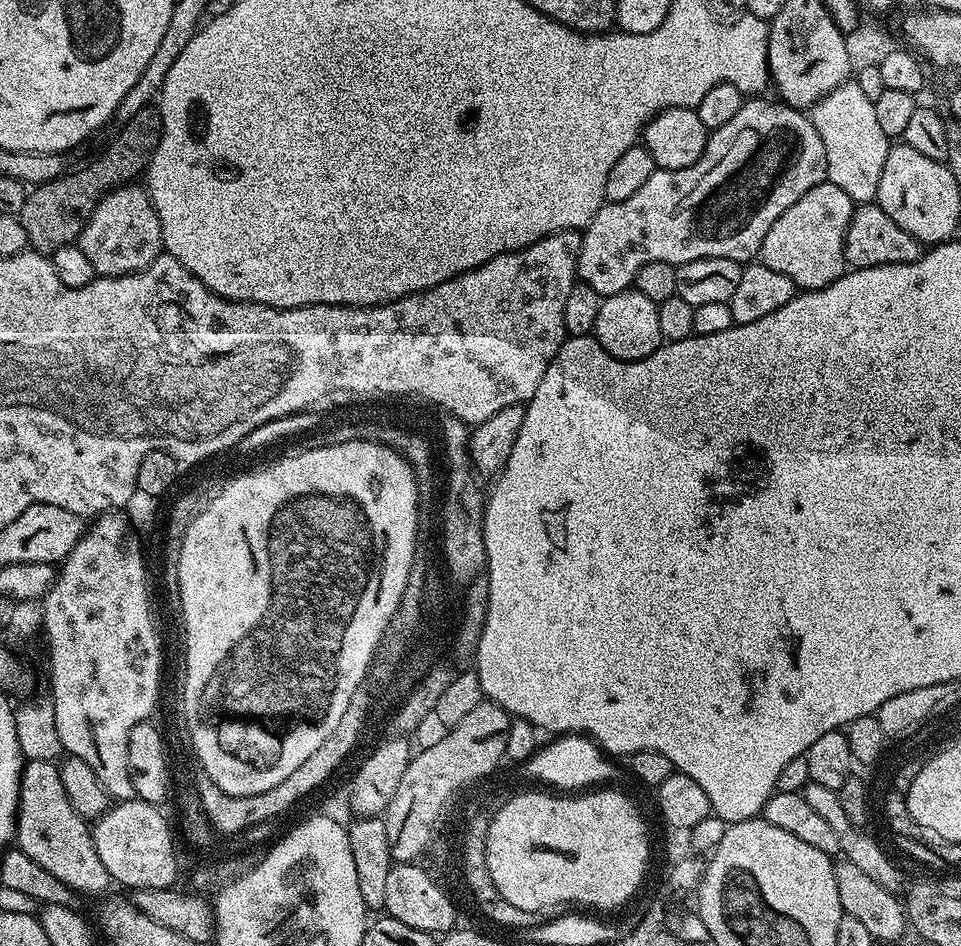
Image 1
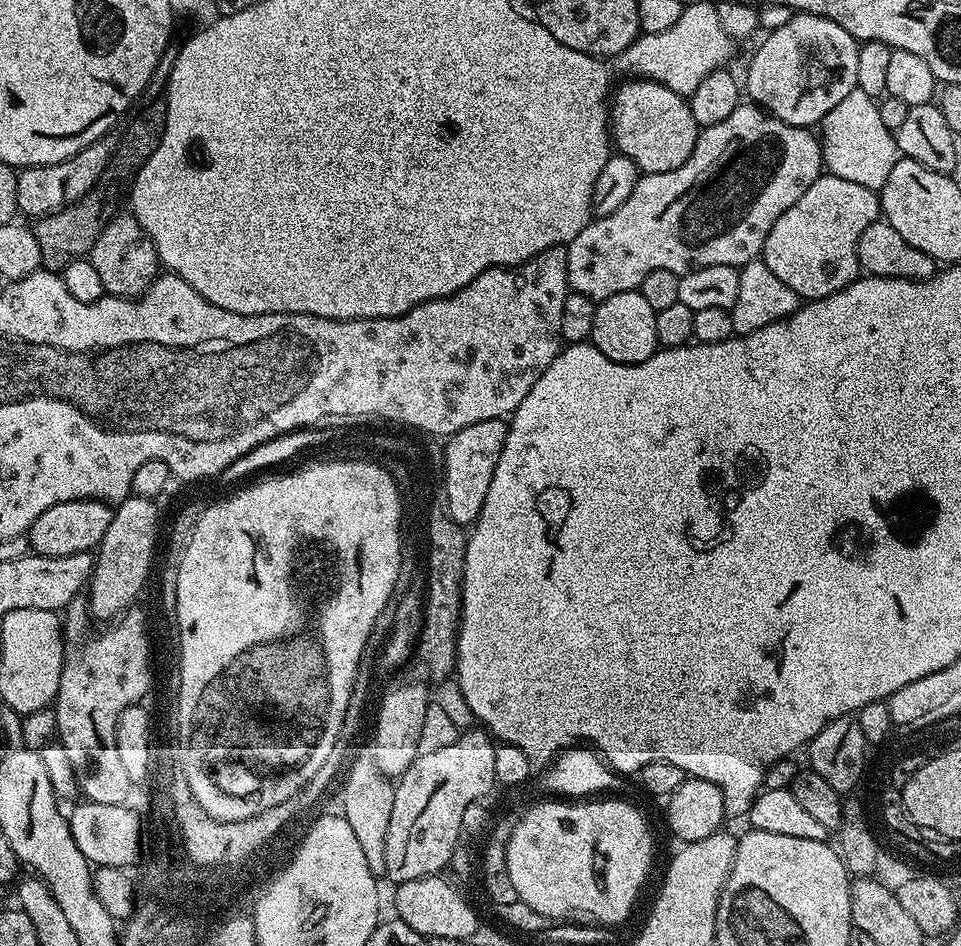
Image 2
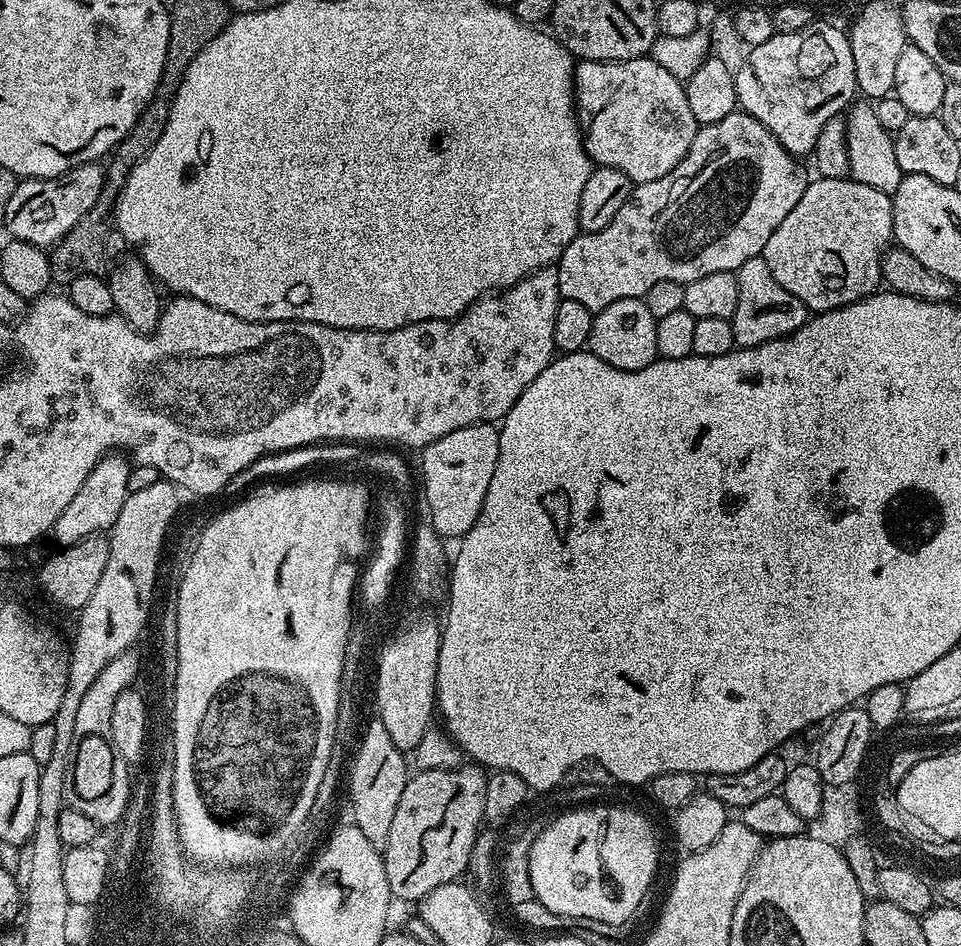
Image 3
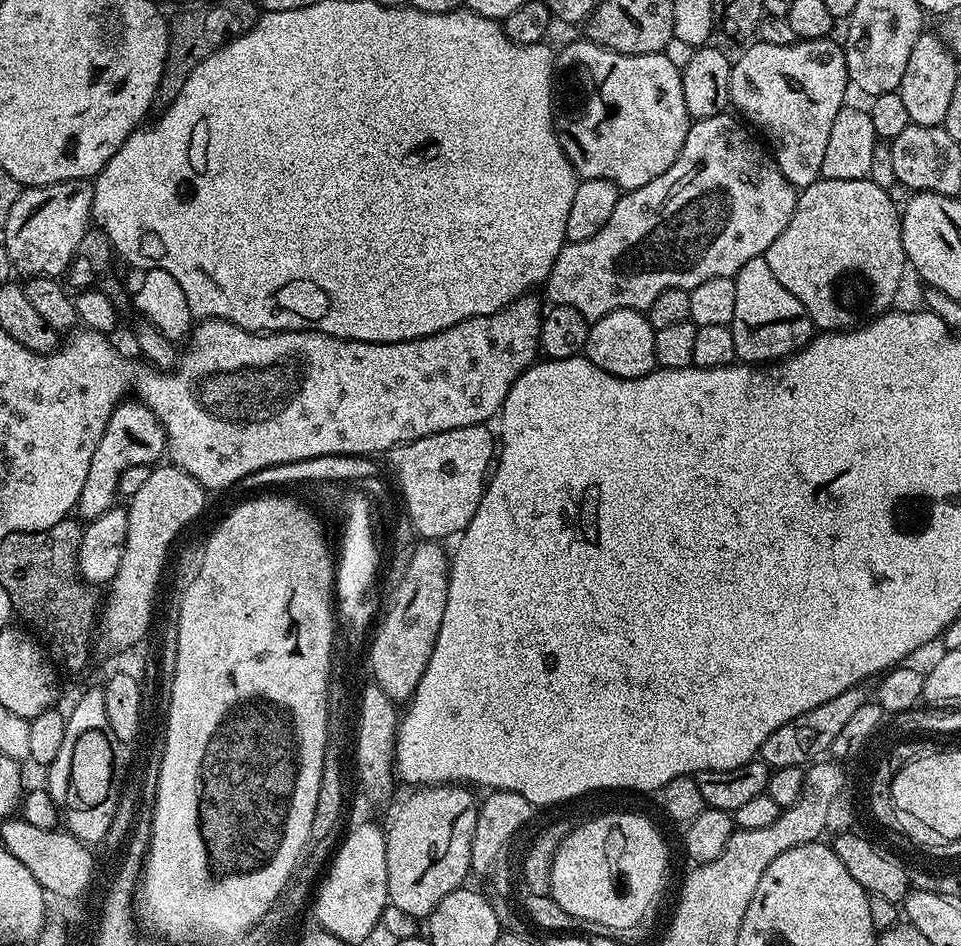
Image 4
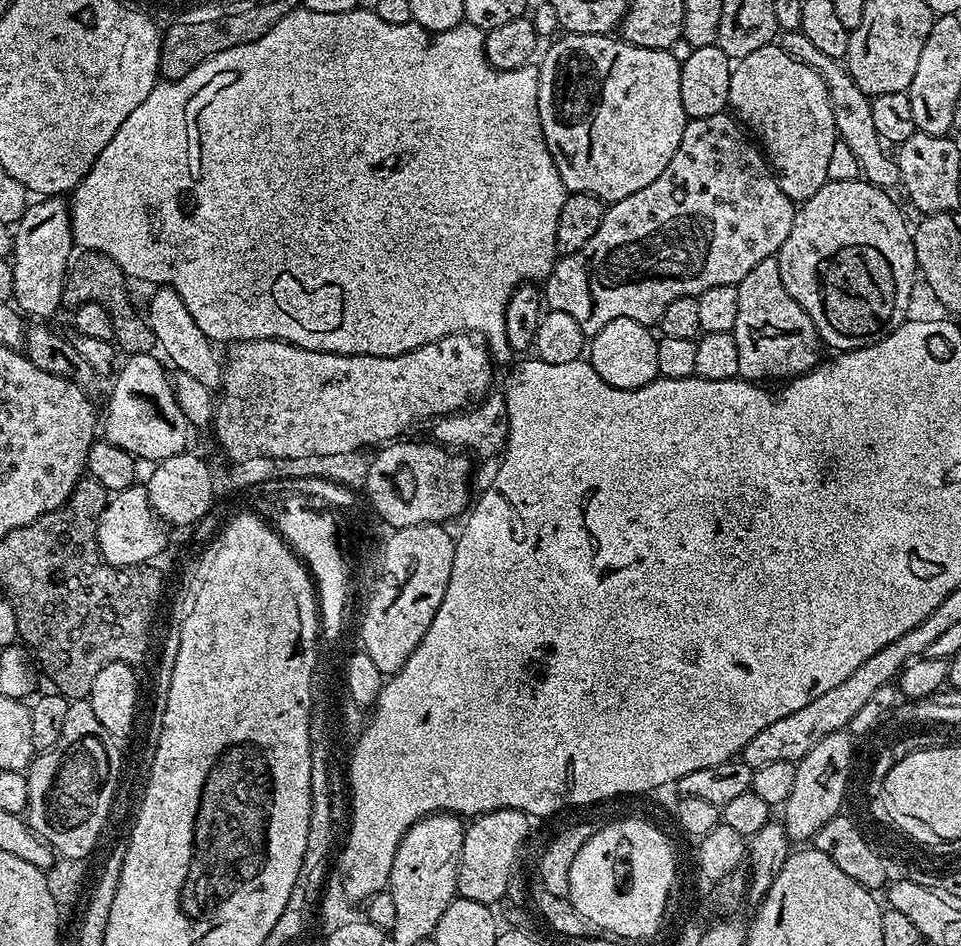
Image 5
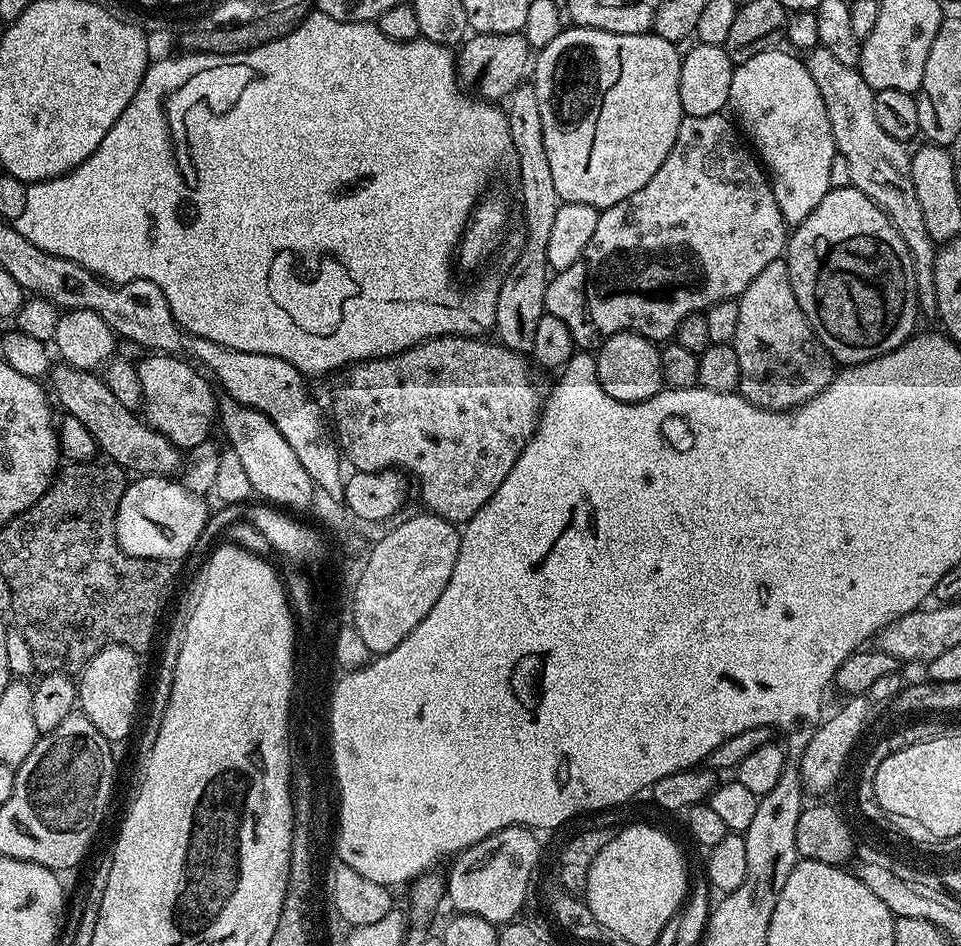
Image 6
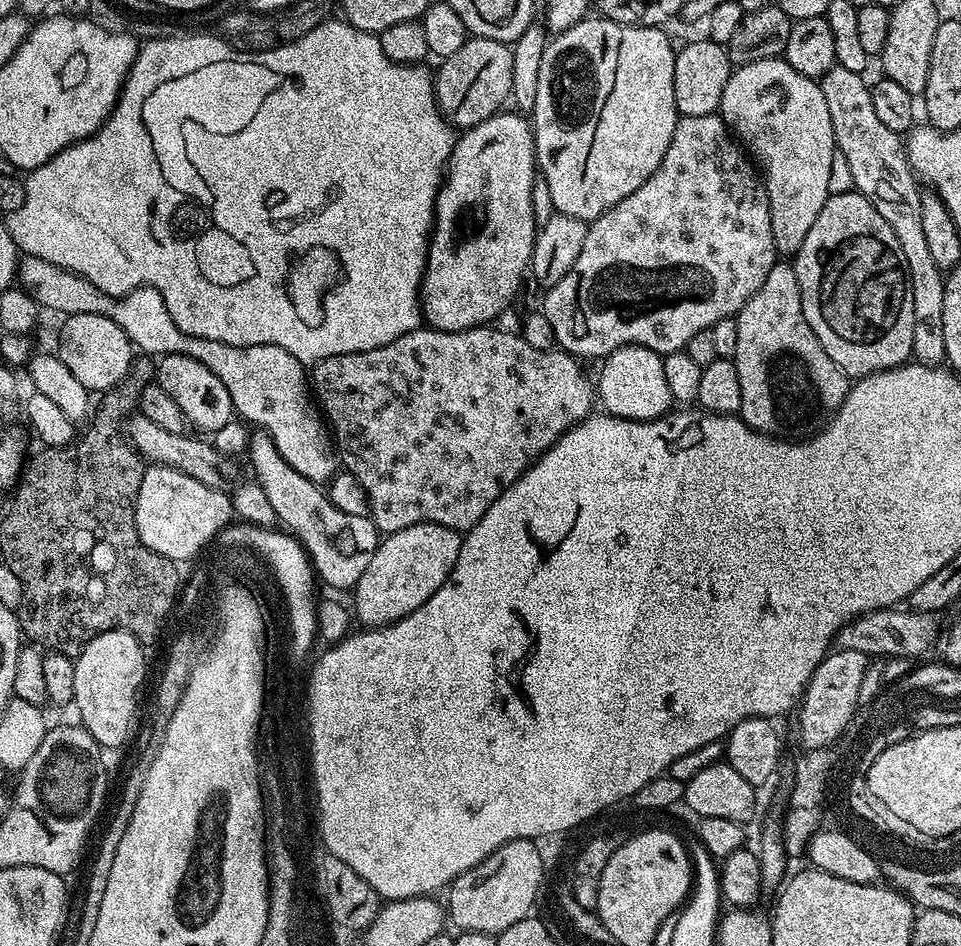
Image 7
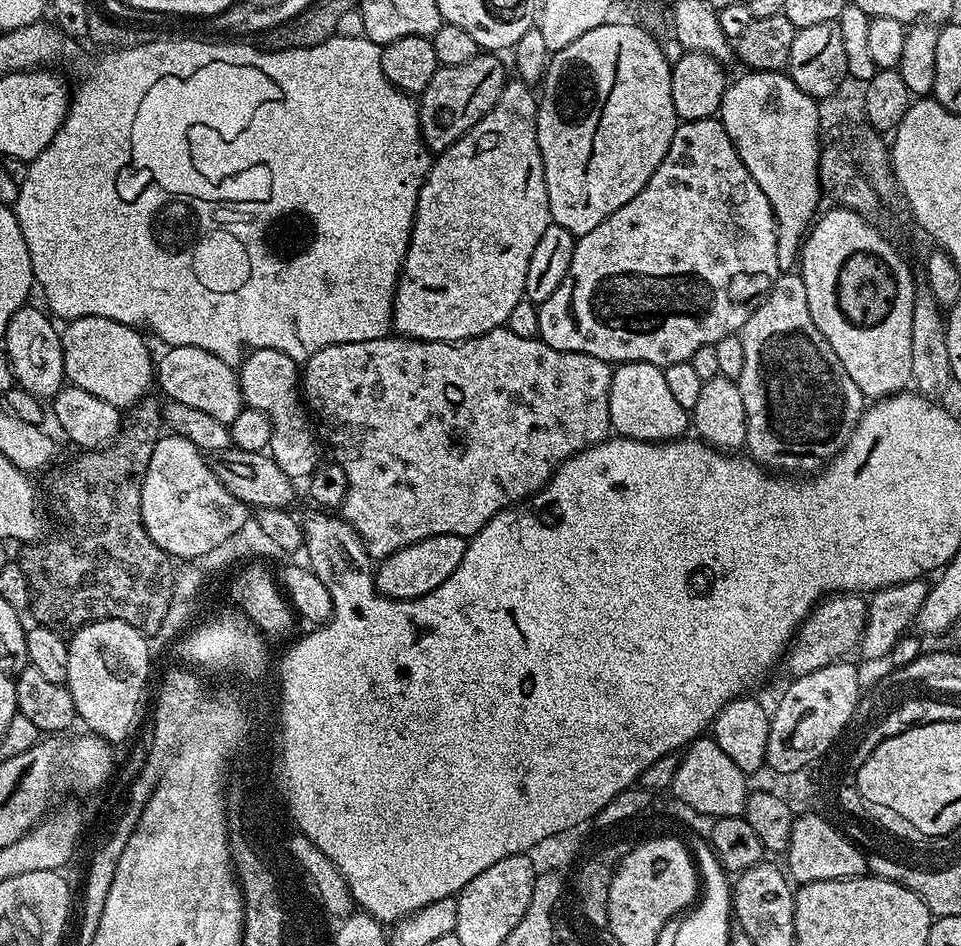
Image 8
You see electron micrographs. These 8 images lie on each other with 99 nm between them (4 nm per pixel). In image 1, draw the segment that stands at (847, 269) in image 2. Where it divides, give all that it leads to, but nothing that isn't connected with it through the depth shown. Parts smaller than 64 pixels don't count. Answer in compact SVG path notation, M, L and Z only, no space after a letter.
M827 182L814 186L770 226L766 238L762 238L759 263L777 274L786 274L797 289L825 288L846 271L844 239L853 211L854 202L846 190Z

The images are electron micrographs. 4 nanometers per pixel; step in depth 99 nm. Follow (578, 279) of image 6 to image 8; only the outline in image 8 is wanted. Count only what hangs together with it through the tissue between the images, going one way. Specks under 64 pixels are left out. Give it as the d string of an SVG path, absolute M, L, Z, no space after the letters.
M719 119L686 120L677 123L670 150L666 150L666 158L662 158L658 170L654 170L646 186L642 186L642 190L638 190L638 194L634 194L634 198L630 198L626 206L618 206L618 210L614 210L610 218L598 222L598 226L594 226L590 234L577 239L566 278L560 283L558 290L554 290L554 294L550 294L550 298L546 298L546 302L539 305L539 339L554 346L554 350L590 354L613 365L641 360L666 369L674 362L691 361L694 350L702 350L702 346L714 346L722 338L737 335L750 318L750 314L754 314L754 310L758 310L758 306L770 294L774 282L780 275L782 270L778 266L776 219L766 194L762 194L758 182L750 178L750 170L746 170L742 158L736 153L736 148Z

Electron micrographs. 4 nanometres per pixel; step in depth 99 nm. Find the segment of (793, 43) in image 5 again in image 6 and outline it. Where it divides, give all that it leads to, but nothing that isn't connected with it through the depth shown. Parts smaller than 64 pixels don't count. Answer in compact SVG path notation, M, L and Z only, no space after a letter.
M819 46L807 53L806 63L810 70L810 78L814 78L814 86L818 86L818 94L822 94L822 102L826 106L826 114L830 118L830 130L836 143L836 150L841 161L848 163L848 176L851 187L862 190L878 207L887 212L890 222L902 234L902 242L906 242L906 250L910 250L912 265L916 271L916 299L919 307L930 314L936 312L936 287L934 286L933 262L936 261L937 245L926 234L926 222L922 218L922 206L918 206L918 194L914 194L914 182L910 178L910 162L912 157L905 141L890 138L882 126L878 126L878 117L874 114L874 98L876 92L866 84L857 67L851 68L838 62L830 50Z

